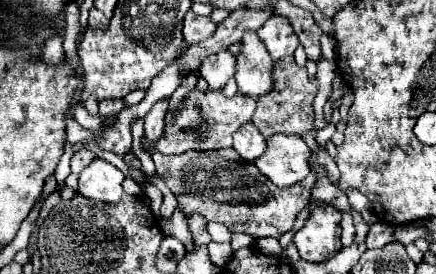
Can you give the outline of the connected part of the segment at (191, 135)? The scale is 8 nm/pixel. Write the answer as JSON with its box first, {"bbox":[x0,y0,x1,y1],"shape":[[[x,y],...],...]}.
{"bbox":[159,90,255,154],"shape":[[[189,90],[185,102],[177,108],[177,116],[171,124],[165,126],[163,136],[159,138],[159,152],[161,154],[185,154],[187,150],[219,150],[231,146],[233,132],[249,122],[255,112],[255,100],[247,98],[247,94],[235,94],[227,98],[223,92],[217,90]]]}

